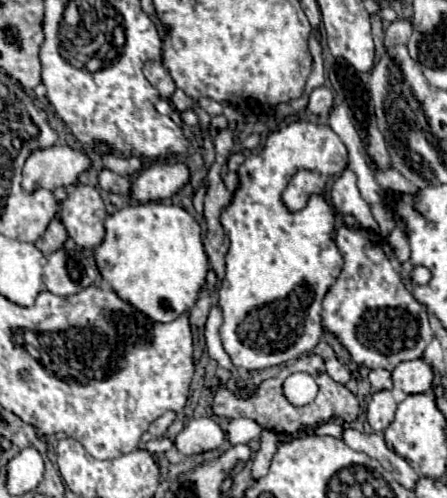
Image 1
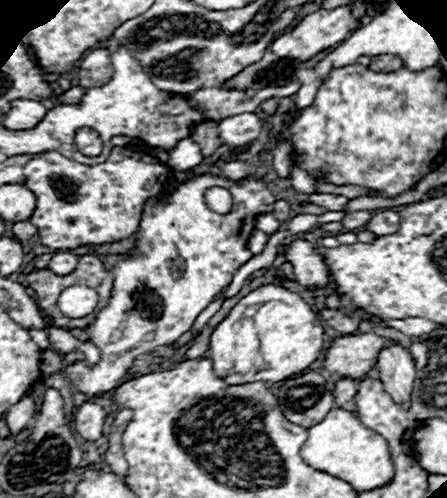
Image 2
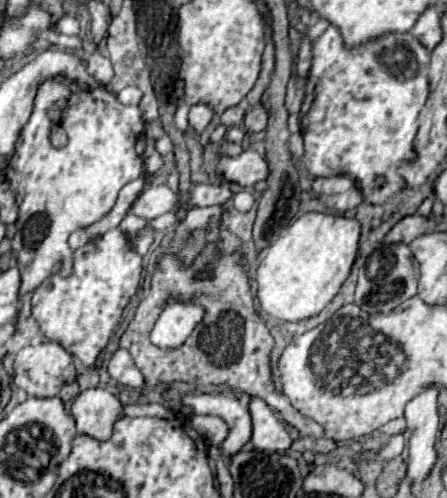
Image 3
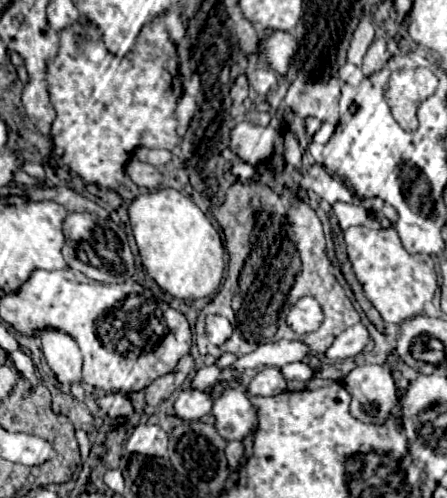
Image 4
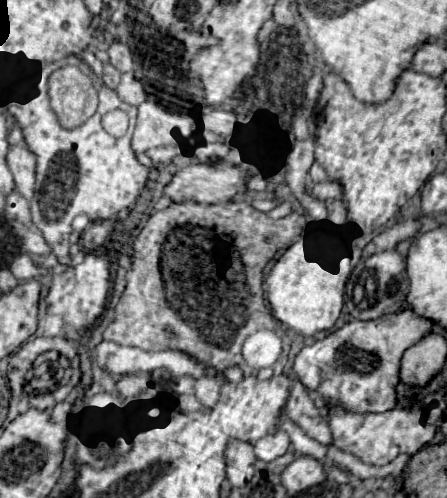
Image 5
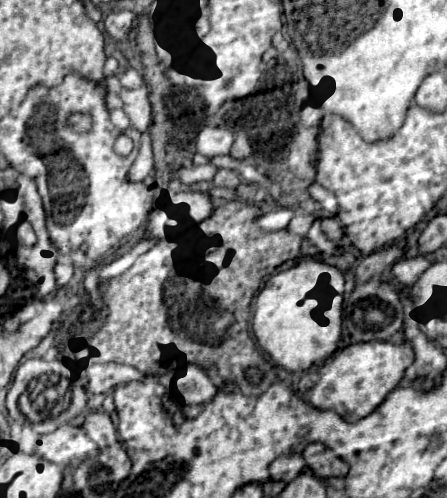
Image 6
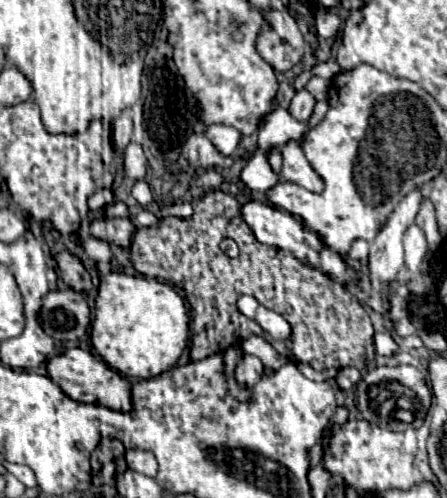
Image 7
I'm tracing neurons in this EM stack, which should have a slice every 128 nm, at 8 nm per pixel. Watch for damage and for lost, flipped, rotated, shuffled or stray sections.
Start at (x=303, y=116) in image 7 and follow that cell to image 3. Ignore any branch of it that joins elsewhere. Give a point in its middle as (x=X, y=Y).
(x=131, y=96)

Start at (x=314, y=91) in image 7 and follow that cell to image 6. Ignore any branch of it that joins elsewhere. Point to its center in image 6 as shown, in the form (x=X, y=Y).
(x=130, y=80)

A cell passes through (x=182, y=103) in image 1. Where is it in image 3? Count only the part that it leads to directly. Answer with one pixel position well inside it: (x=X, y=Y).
(x=255, y=120)

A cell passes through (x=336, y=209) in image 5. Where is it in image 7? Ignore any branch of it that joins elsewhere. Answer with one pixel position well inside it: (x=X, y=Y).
(x=120, y=232)

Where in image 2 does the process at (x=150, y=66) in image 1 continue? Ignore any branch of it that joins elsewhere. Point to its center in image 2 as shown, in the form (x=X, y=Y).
(x=384, y=223)

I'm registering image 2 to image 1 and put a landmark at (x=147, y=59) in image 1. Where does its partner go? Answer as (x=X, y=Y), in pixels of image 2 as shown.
(x=415, y=222)

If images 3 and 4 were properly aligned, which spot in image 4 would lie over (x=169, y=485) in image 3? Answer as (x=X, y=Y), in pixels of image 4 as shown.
(x=301, y=454)

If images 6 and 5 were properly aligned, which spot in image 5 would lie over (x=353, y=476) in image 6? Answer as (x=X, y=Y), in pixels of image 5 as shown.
(x=345, y=451)

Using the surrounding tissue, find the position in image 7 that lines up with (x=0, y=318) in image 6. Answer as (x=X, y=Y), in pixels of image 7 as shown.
(x=444, y=330)

